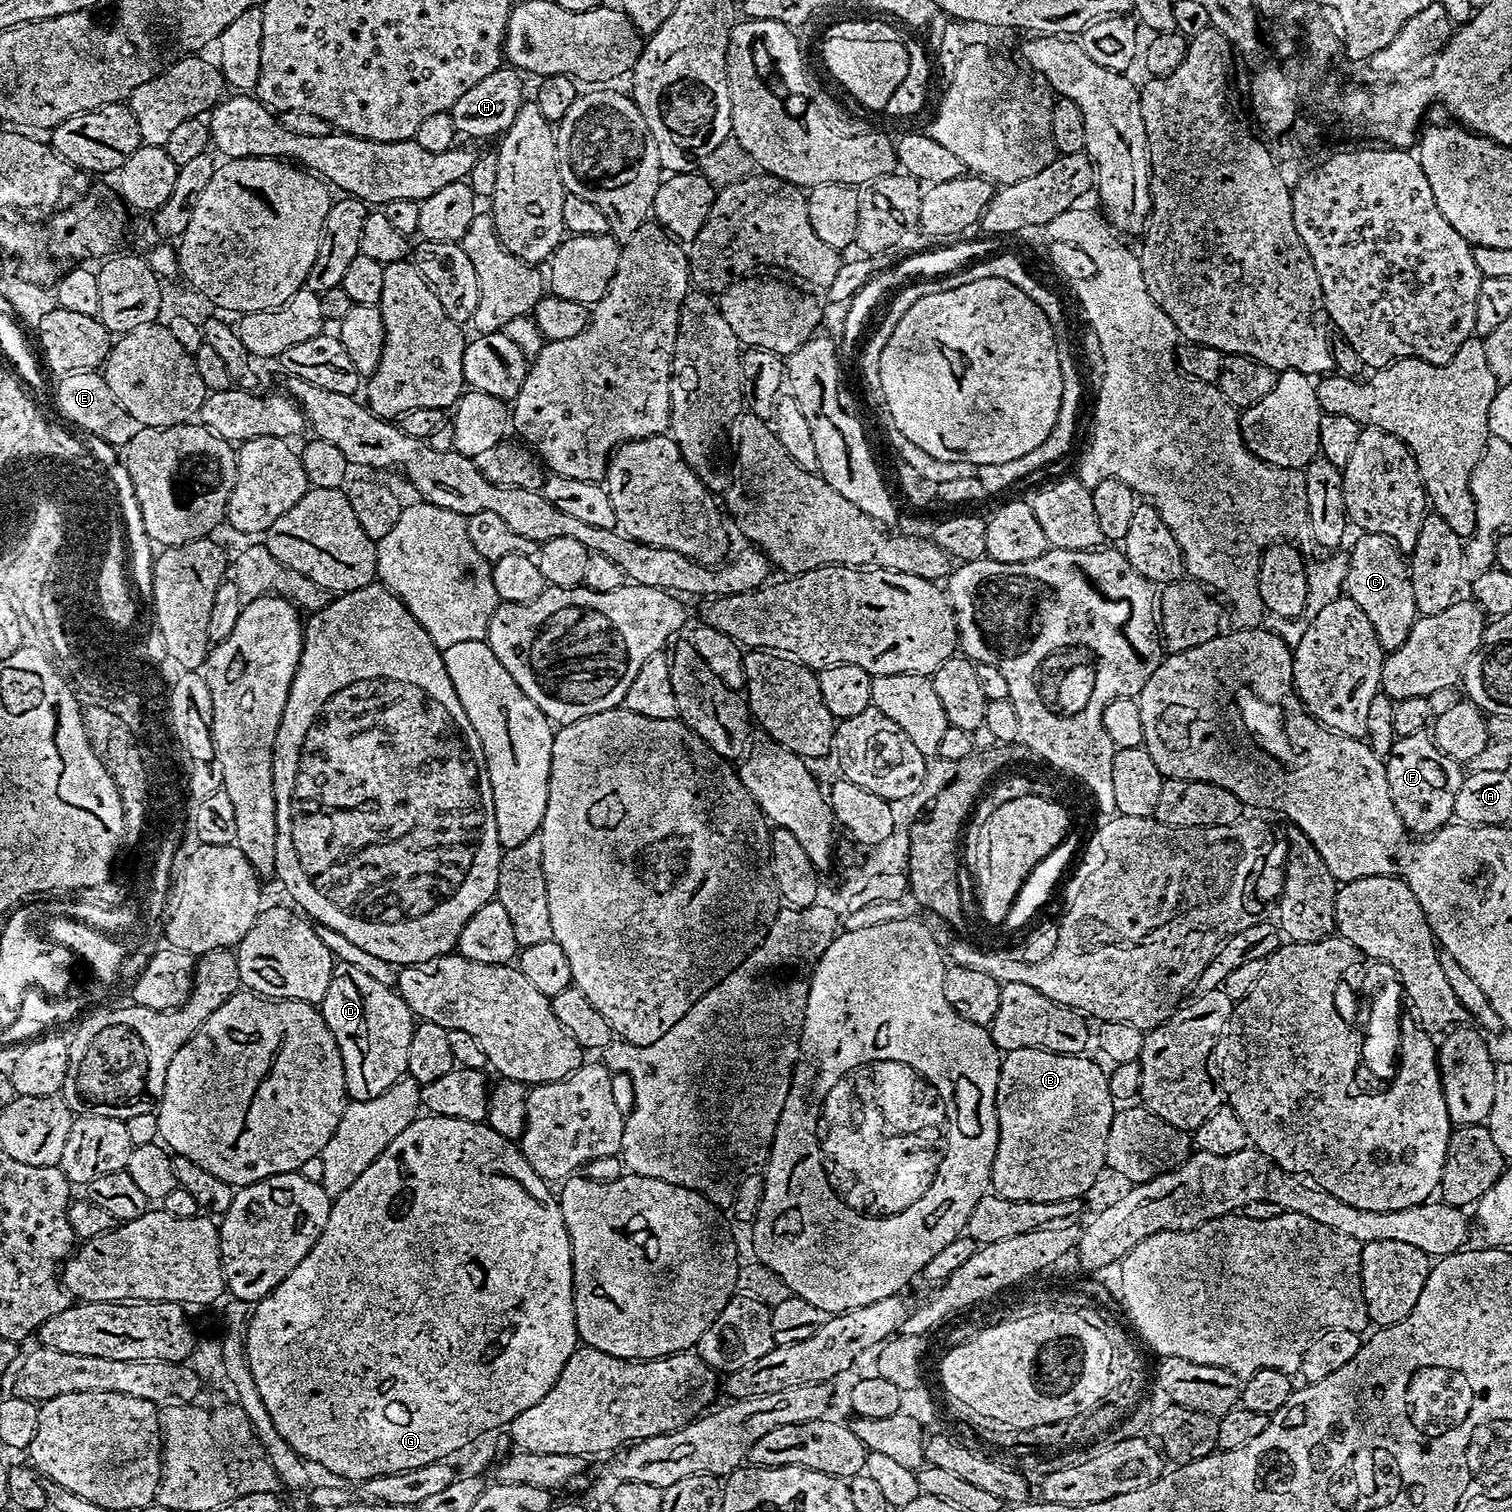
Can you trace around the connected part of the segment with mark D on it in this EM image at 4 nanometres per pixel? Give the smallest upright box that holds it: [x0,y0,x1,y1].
[318,963,414,1101]

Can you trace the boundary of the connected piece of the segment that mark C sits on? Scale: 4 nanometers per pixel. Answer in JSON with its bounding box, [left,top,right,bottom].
[1344,532,1418,653]

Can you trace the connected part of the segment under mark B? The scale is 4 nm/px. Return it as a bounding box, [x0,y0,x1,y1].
[990,1048,1118,1202]

